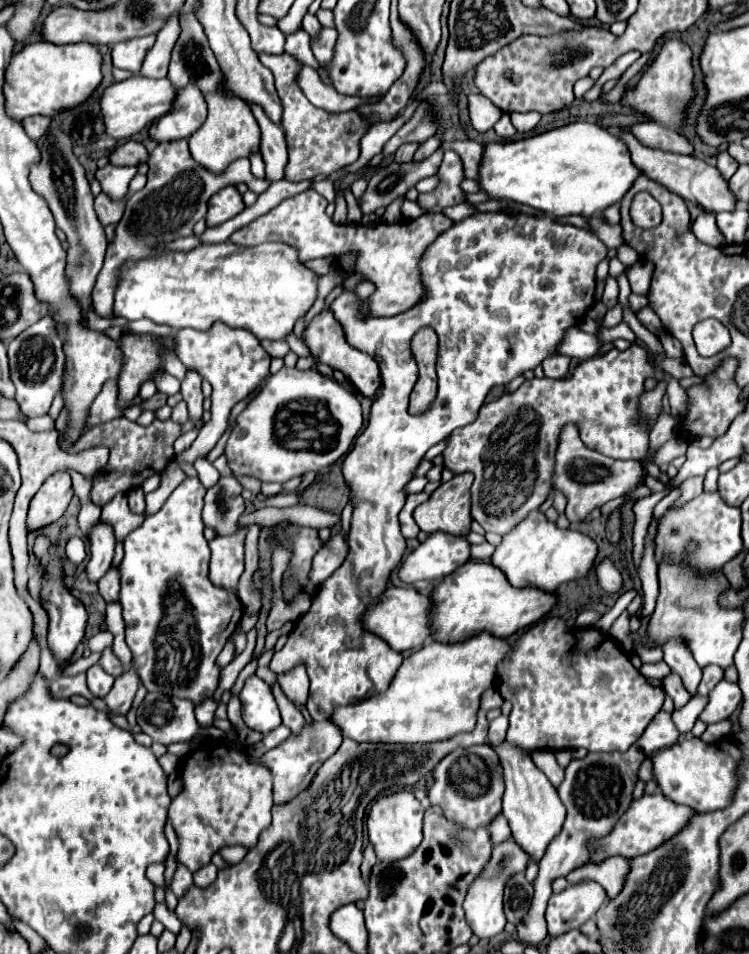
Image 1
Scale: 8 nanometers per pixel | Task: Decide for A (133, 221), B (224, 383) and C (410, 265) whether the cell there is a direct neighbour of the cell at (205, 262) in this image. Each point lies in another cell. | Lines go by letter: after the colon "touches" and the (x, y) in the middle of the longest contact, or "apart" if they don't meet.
A: touches (121, 275)
B: touches (225, 324)
C: touches (270, 241)

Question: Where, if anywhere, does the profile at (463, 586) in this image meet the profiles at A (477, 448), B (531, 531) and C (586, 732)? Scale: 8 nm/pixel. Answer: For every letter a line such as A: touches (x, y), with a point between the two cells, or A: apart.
A: apart
B: touches (515, 585)
C: touches (536, 622)

